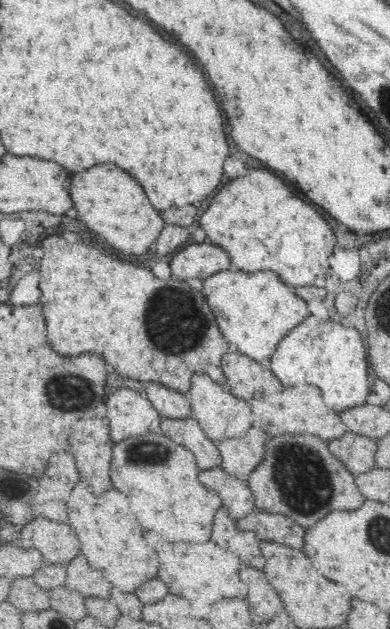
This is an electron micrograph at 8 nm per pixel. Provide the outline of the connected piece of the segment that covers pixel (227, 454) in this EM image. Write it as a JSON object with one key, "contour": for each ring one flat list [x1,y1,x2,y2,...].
{"contour":[[252,427,246,431,245,435,218,443,218,451,221,454,220,467,246,480,265,457,266,439,267,436,262,430]]}

